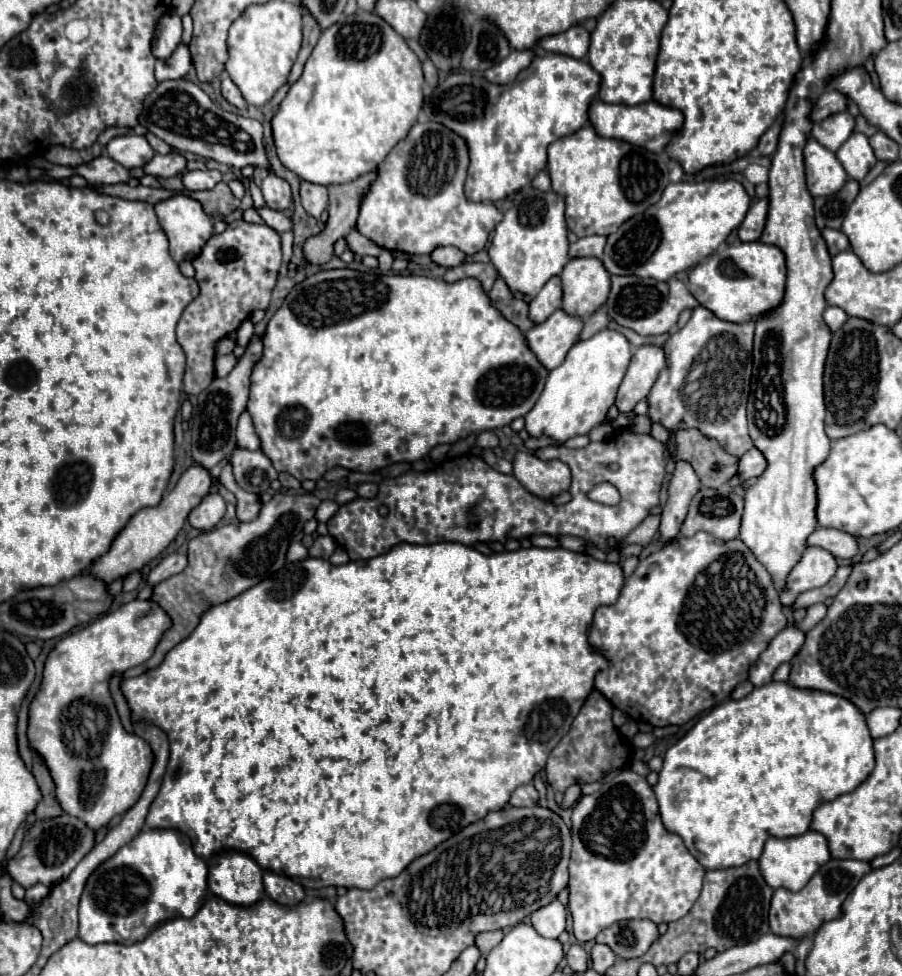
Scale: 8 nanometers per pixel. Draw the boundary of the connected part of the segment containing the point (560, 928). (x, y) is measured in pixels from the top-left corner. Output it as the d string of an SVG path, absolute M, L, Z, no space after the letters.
M555 899L531 915L533 929L549 939L557 939L565 931L565 907Z

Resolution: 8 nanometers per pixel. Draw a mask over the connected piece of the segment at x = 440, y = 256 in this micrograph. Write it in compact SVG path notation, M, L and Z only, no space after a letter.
M439 247L431 253L431 259L433 263L437 265L443 265L443 267L455 267L455 265L461 265L465 261L465 253L457 247Z

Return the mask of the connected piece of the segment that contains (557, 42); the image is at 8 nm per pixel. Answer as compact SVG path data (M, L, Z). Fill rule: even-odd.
M573 25L565 33L541 37L539 45L553 53L583 59L589 51L589 31L585 31L581 25Z

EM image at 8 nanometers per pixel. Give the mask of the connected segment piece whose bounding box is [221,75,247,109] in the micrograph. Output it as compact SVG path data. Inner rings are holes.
M225 75L223 77L223 81L221 81L221 91L223 91L223 97L229 101L229 103L233 103L235 107L239 107L239 109L243 109L247 103L245 103L245 99L243 99L243 95L241 95L241 91L239 91L239 87Z

